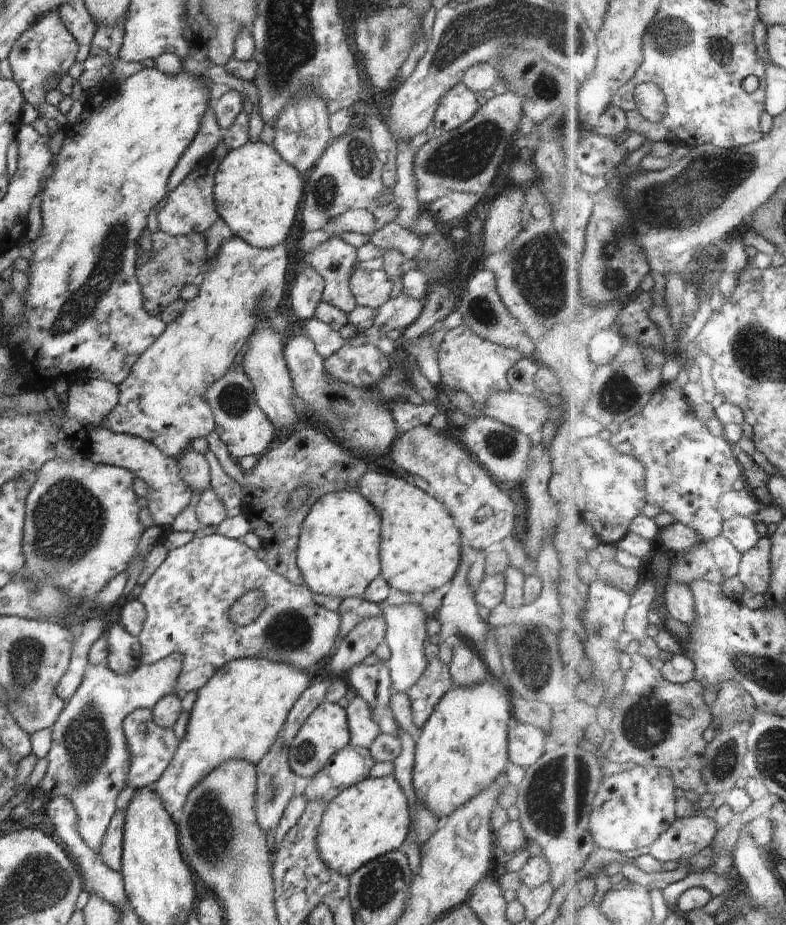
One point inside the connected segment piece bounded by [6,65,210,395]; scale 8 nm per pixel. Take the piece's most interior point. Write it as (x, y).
(83, 317)

